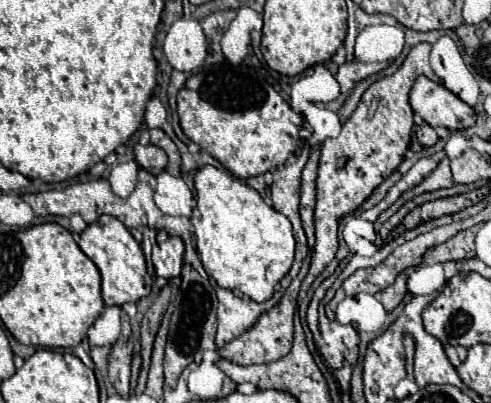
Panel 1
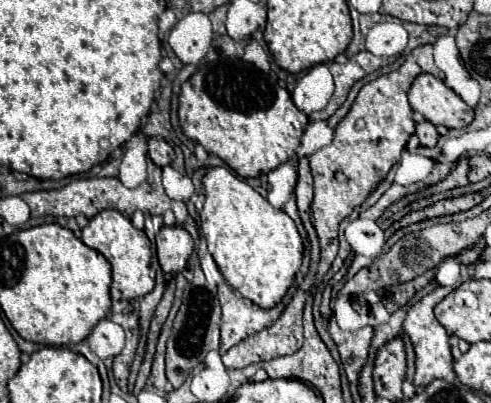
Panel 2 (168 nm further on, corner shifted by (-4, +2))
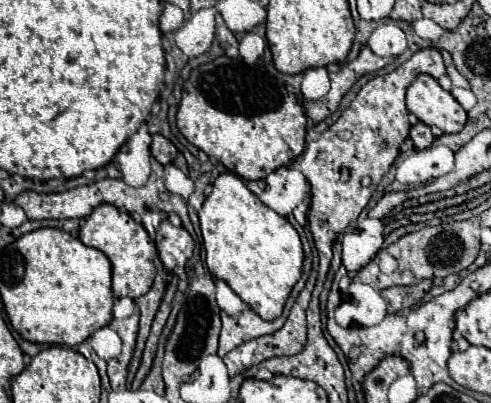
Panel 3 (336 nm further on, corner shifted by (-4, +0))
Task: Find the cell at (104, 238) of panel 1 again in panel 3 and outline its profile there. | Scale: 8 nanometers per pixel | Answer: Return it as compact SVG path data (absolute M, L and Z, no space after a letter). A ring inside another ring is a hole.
M101 204L97 206L91 216L85 220L79 232L79 240L85 246L101 250L113 266L113 294L117 298L129 296L137 300L141 294L149 292L149 286L153 286L155 278L155 266L153 258L157 256L155 242L149 238L145 228L137 224L125 210L119 210L111 204Z

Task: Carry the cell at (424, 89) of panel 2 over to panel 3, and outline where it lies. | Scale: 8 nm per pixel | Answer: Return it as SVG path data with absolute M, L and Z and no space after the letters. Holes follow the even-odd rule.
M419 74L407 88L407 108L423 124L437 126L447 134L461 132L467 122L463 106L429 74Z

